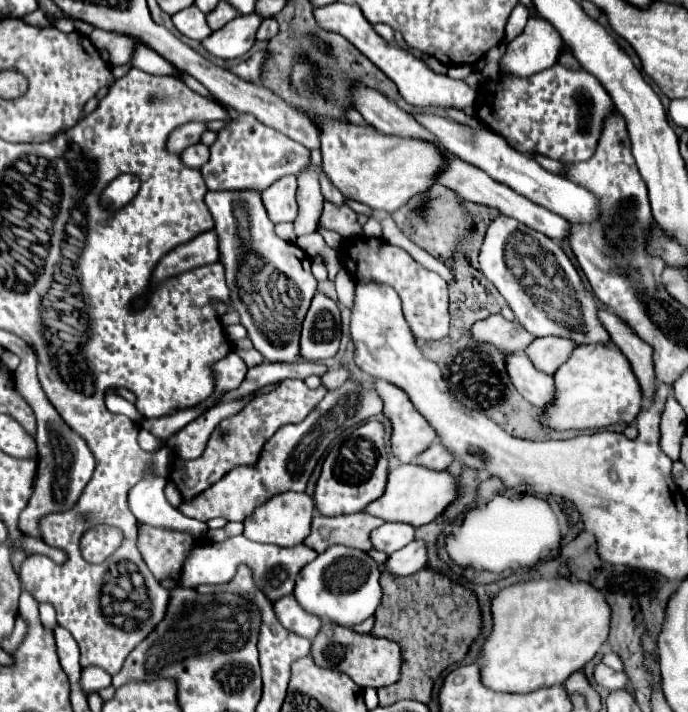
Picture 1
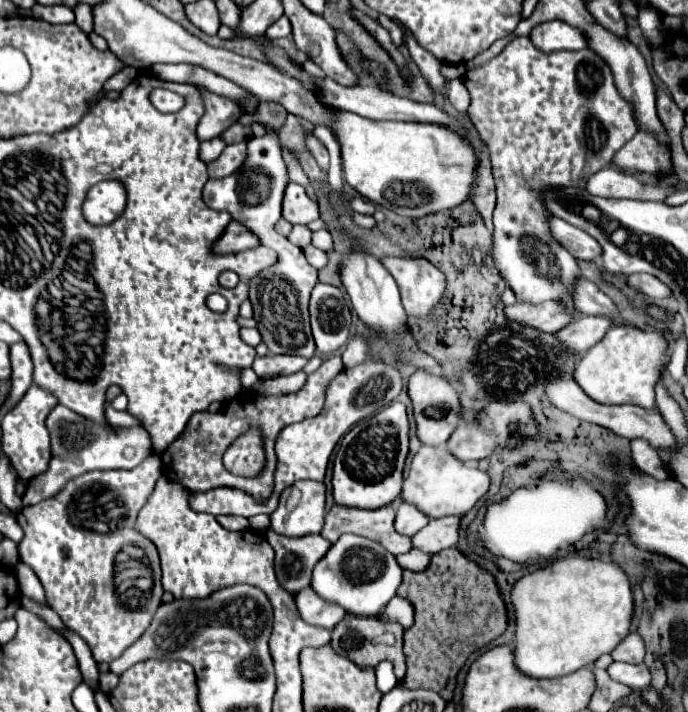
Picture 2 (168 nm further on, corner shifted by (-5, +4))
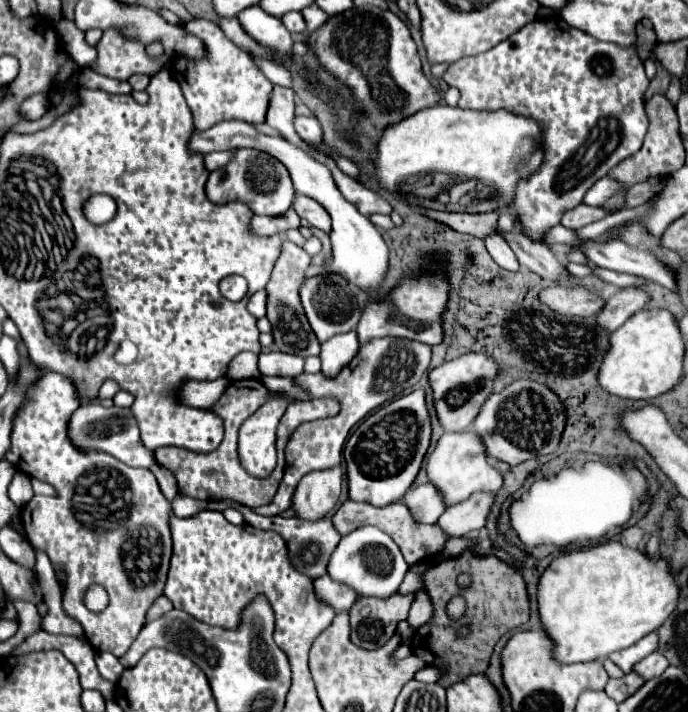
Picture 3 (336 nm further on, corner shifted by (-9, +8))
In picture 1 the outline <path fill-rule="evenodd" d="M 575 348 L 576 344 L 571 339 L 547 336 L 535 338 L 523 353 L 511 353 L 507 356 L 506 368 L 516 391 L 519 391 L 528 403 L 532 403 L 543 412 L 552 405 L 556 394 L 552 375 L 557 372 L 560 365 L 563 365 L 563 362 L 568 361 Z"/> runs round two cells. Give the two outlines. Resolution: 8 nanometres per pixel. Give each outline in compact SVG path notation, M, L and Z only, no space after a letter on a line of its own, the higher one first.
M547 336L535 338L523 353L535 364L536 369L552 376L563 362L568 361L575 348L576 344L571 339Z
M511 353L507 356L506 368L516 391L528 403L535 405L541 412L552 405L556 394L554 377L536 369L526 354Z

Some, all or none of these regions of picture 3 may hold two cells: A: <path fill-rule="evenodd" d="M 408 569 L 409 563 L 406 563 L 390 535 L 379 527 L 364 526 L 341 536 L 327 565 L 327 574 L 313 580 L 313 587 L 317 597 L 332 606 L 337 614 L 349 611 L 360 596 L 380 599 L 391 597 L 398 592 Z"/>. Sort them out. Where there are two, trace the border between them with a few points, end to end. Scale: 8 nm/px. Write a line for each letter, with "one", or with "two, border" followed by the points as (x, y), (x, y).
A: two, border (327, 574), (339, 582), (347, 584), (360, 595)

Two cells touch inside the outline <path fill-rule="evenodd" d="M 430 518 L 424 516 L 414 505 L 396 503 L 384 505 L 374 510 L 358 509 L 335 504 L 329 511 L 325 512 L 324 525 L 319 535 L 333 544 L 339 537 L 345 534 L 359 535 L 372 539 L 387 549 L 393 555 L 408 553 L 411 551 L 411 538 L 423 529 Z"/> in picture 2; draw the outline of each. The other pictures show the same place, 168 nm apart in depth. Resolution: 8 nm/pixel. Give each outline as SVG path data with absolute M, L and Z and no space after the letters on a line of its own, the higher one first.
M402 502L396 503L395 507L394 528L400 535L412 538L430 522L430 518L424 516L414 505Z
M335 504L334 507L325 512L324 525L319 535L322 535L331 544L336 543L339 537L345 534L359 535L360 537L366 537L366 539L372 539L372 541L380 543L384 549L387 549L387 551L395 556L408 553L408 551L411 551L411 538L396 532L394 528L395 510L394 504L384 505L384 507L374 510Z

